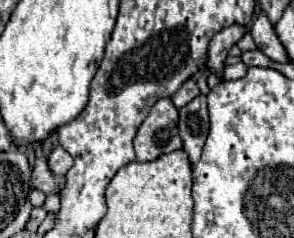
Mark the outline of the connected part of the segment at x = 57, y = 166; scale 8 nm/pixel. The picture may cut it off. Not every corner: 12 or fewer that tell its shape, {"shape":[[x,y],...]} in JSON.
{"shape":[[56,146],[48,166],[56,176],[64,176],[74,162],[62,146]]}

